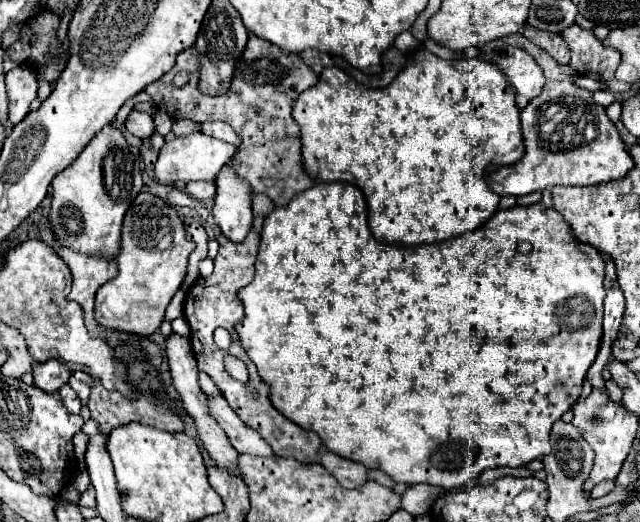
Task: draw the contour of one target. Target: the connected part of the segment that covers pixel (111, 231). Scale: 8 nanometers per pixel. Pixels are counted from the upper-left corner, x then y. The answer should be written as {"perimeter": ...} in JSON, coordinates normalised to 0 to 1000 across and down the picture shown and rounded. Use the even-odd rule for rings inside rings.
{"perimeter":[[[166,241],[106,322],[84,337],[78,425],[88,456],[100,471],[131,487],[156,487],[163,494],[184,490],[194,406],[222,364],[216,303],[219,287],[203,280],[191,253]]]}

